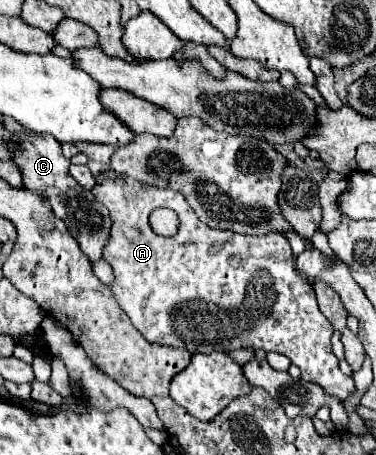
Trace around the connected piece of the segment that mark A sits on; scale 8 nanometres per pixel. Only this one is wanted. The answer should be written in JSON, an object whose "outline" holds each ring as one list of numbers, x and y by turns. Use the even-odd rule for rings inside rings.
{"outline":[[130,176,104,180,102,184,96,184,92,188,92,194,110,210,112,216,110,240,102,250,102,258,114,270,110,290,132,324,148,342,172,348,192,346,194,352,190,354,210,354,212,350,232,352,238,348,262,348,266,352,280,352,302,370,302,380,320,384,328,394,340,400,346,400,346,396,354,392,354,380,342,374,338,358,332,352,330,338,334,334,334,328,320,312,312,284,294,270,290,242,284,234,244,236,230,230,208,228,196,218,194,210,188,206,180,192,154,188,152,184,142,184,140,180,134,180],[154,208,172,208,180,216,180,232,174,238,164,238,152,232,148,216],[186,332,196,334,192,342,186,342]]}

